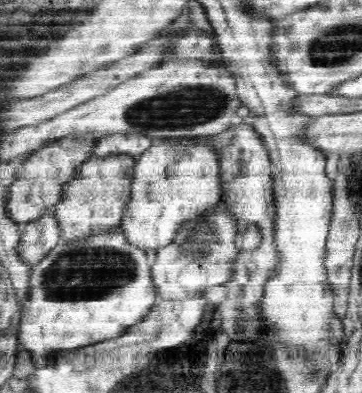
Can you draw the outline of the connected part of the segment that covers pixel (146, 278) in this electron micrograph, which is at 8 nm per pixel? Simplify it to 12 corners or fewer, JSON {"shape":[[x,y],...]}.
{"shape":[[118,229],[29,266],[16,346],[116,338],[157,301]]}

